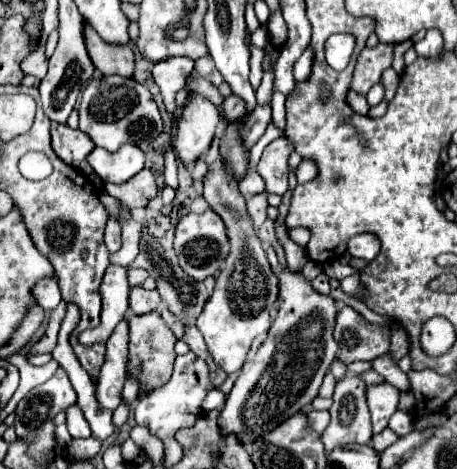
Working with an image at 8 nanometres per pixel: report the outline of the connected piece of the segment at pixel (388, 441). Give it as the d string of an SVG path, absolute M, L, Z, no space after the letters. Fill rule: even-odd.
M386 428L386 430L382 430L380 434L376 434L376 436L372 438L372 448L374 448L376 452L382 452L382 450L386 450L388 446L392 446L396 440L398 440L398 436L392 434L390 428Z

